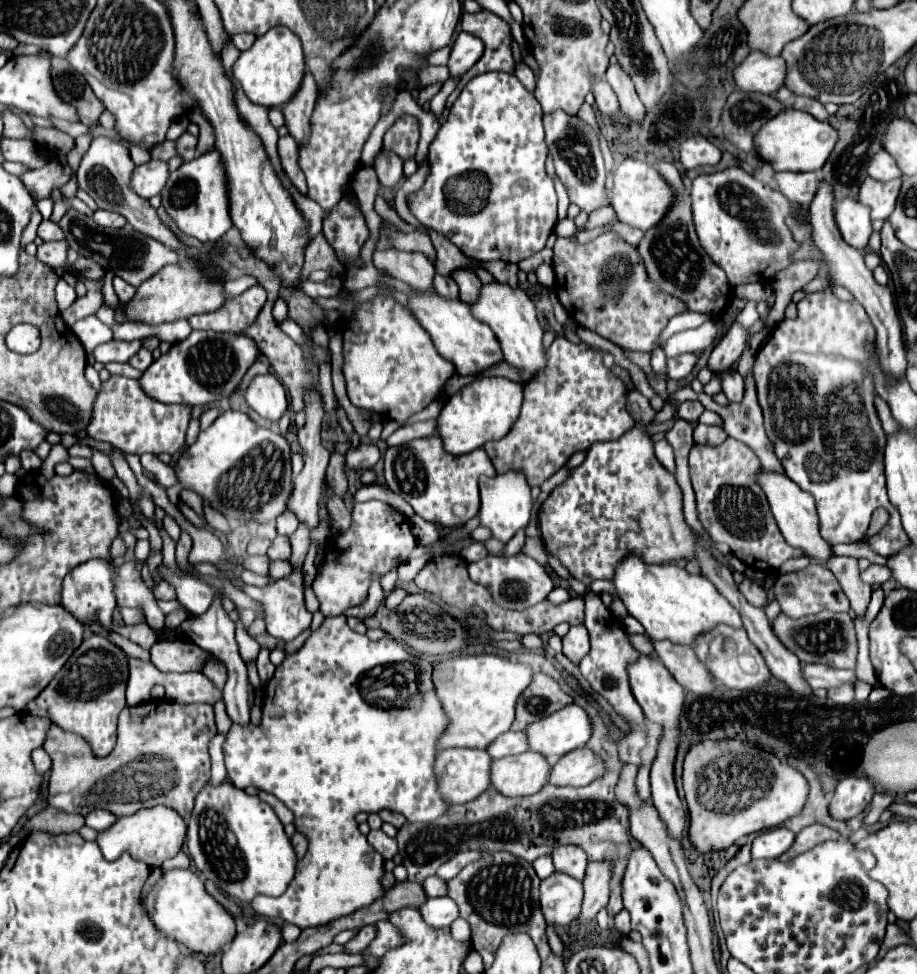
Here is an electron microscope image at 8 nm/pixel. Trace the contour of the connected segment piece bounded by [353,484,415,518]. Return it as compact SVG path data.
M369 484L369 486L359 488L357 494L353 496L353 502L365 502L365 500L371 500L371 498L377 498L381 502L387 502L389 506L395 506L395 510L399 510L407 518L415 516L413 508L399 494L395 494L393 490L389 490L385 484Z

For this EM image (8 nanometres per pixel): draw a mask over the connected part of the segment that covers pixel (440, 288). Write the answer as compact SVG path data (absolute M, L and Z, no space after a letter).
M435 276L435 282L433 282L433 288L439 296L443 298L449 298L449 300L457 300L459 298L459 288L455 284L455 280L451 276Z

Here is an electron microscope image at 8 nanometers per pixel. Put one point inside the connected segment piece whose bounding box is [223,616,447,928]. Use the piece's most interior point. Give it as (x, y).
(340, 734)

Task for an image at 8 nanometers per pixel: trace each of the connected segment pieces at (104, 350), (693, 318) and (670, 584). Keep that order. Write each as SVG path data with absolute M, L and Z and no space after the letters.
M112 339L109 342L99 344L99 348L93 350L95 360L102 364L110 362L126 363L133 357L142 346L139 340L131 342Z
M687 312L687 314L681 314L679 318L675 316L675 318L667 324L667 328L663 330L663 334L661 334L661 344L663 344L669 336L673 336L673 334L677 334L677 332L681 332L681 330L697 328L697 326L701 326L701 324L707 322L707 320L709 320L709 316L707 316L707 314L701 314L701 312Z
M629 556L615 568L615 588L625 608L637 618L645 634L653 640L671 640L673 644L693 646L697 636L713 630L717 624L741 628L735 608L723 598L705 576L693 576L677 564L643 564L637 556Z

